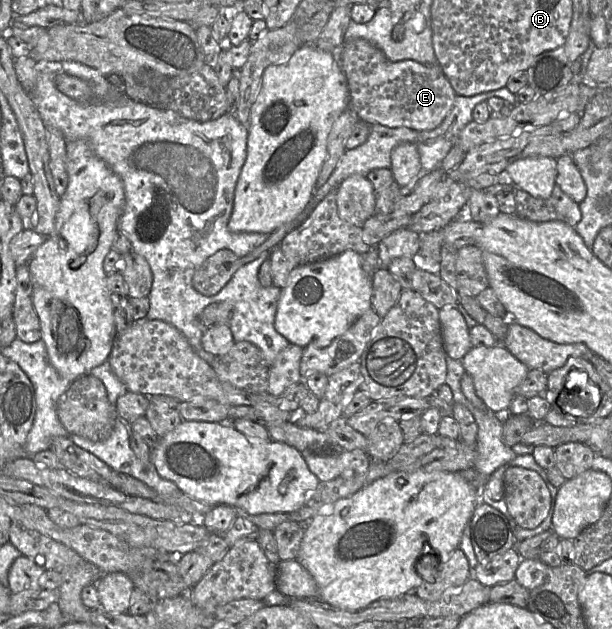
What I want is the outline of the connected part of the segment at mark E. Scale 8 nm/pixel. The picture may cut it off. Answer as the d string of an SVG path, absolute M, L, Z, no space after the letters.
M365 39L344 41L339 66L347 80L353 110L369 125L433 130L448 115L457 96L438 64L424 65L413 60L391 62Z

